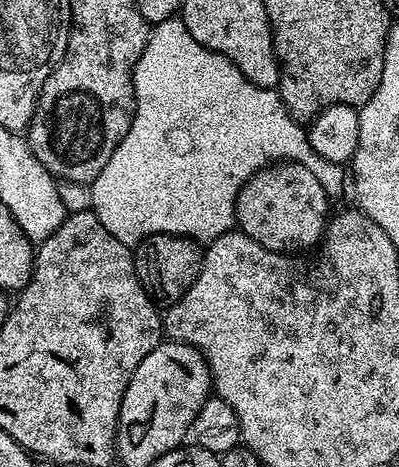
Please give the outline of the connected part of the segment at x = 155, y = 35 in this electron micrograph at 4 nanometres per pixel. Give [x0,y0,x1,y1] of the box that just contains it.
[89,17,344,245]

